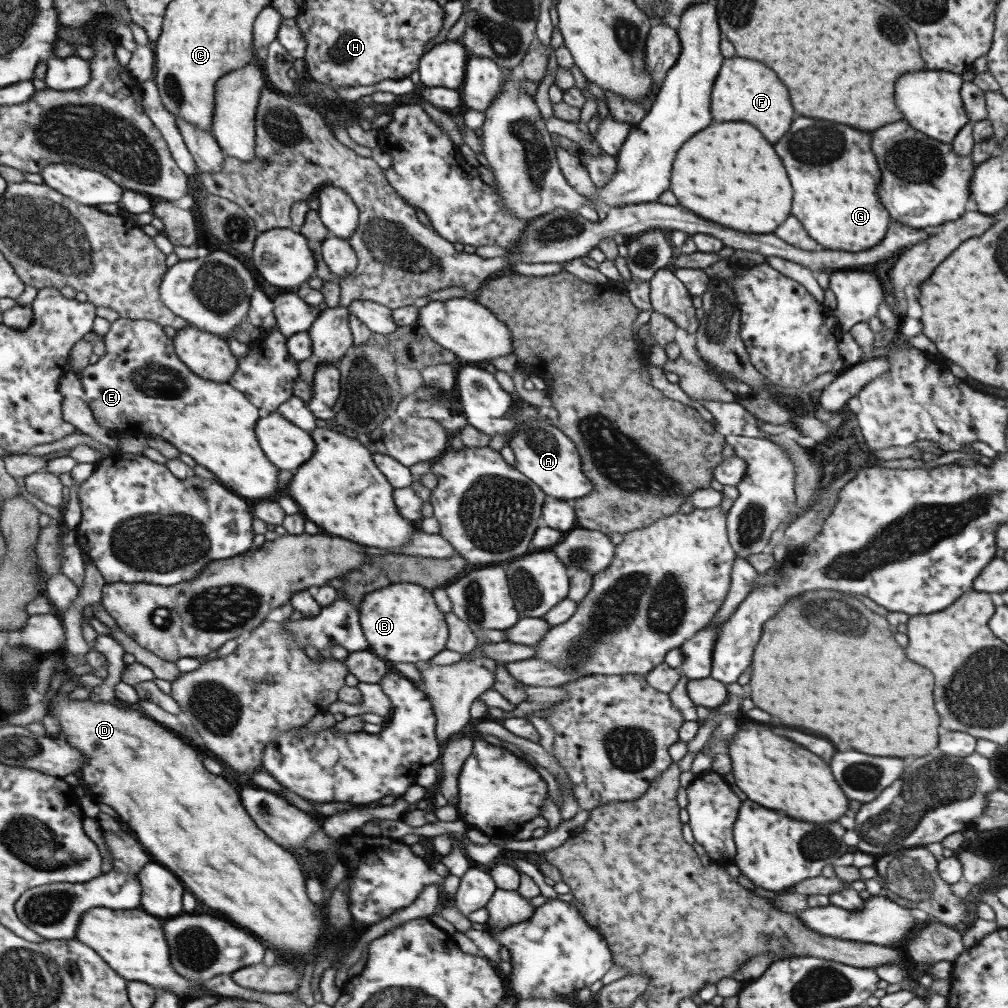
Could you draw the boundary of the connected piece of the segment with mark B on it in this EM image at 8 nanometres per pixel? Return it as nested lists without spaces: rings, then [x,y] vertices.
[[[412,583],[393,584],[365,594],[358,605],[358,623],[375,657],[391,663],[427,662],[445,648],[448,628],[429,590]]]

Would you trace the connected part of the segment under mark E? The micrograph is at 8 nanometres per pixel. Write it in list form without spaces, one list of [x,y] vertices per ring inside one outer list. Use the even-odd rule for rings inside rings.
[[[118,317],[101,337],[103,355],[77,372],[84,394],[90,397],[88,407],[92,417],[101,428],[116,436],[163,438],[179,452],[191,456],[199,466],[213,472],[223,487],[237,496],[267,500],[277,494],[277,468],[263,456],[253,434],[259,412],[245,400],[244,394],[229,383],[213,382],[193,374],[178,359],[172,339],[167,338],[163,328],[155,322]]]

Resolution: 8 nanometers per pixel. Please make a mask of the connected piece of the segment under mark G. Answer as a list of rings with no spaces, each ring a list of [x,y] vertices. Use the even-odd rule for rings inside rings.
[[[795,118],[791,122],[791,128],[779,138],[779,142],[773,144],[791,180],[791,190],[793,190],[791,216],[795,216],[803,224],[805,232],[827,250],[849,250],[849,252],[867,250],[875,246],[887,232],[889,213],[879,204],[875,194],[879,182],[879,168],[869,148],[869,142],[871,136],[867,132],[855,130],[851,126],[813,120],[813,118]],[[841,140],[843,140],[843,152],[839,150],[839,156],[835,158],[835,142]]]

